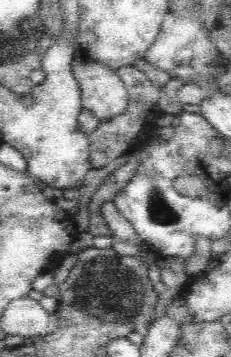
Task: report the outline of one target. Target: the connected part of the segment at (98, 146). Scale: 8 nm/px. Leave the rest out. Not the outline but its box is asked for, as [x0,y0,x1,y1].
[88,65,164,169]

